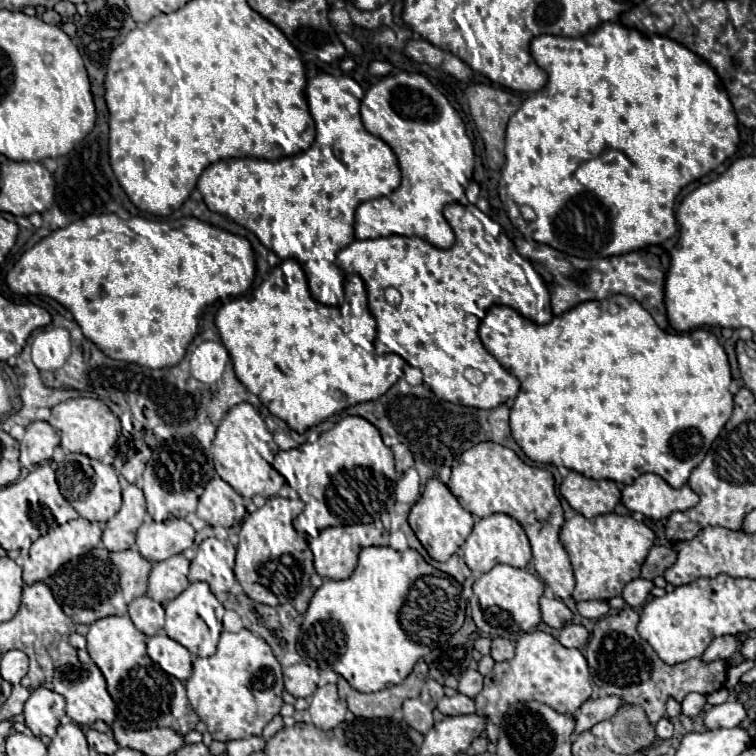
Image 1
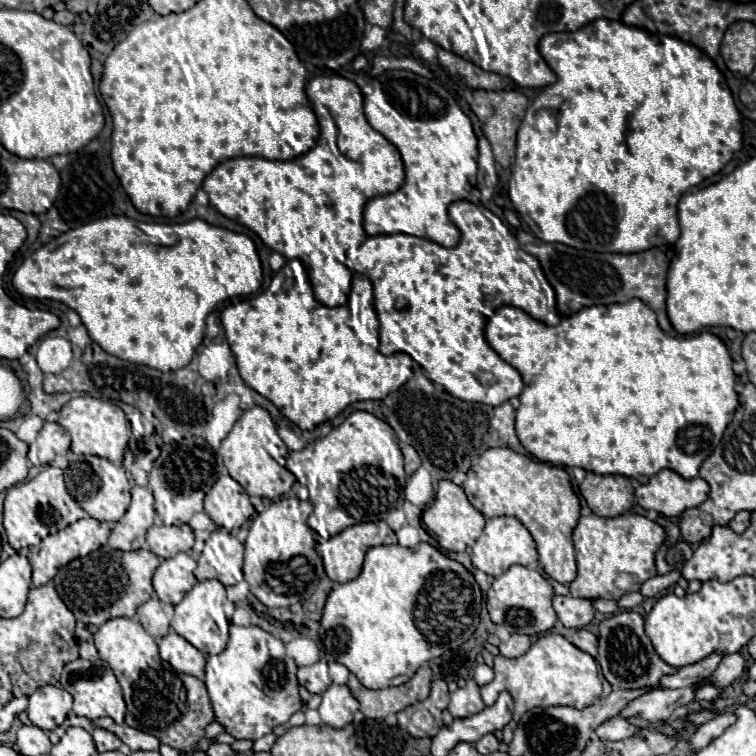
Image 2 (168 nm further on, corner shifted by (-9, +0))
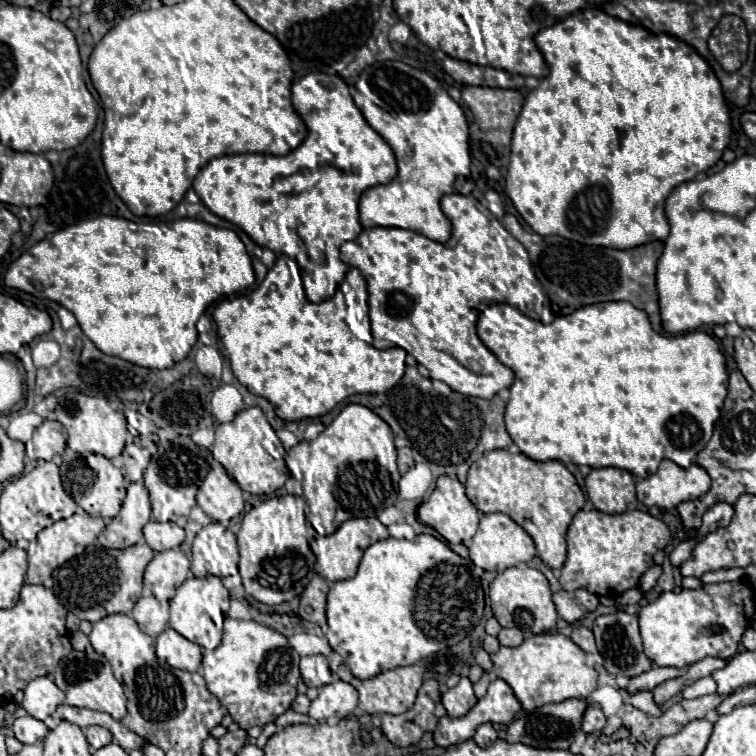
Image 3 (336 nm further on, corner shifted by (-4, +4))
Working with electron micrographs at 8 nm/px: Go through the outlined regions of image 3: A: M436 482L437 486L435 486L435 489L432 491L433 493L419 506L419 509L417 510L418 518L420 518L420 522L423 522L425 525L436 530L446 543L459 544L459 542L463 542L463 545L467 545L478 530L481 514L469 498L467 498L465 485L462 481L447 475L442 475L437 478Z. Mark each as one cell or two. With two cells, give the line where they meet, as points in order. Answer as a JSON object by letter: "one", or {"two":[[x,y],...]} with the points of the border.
{"A":"one"}

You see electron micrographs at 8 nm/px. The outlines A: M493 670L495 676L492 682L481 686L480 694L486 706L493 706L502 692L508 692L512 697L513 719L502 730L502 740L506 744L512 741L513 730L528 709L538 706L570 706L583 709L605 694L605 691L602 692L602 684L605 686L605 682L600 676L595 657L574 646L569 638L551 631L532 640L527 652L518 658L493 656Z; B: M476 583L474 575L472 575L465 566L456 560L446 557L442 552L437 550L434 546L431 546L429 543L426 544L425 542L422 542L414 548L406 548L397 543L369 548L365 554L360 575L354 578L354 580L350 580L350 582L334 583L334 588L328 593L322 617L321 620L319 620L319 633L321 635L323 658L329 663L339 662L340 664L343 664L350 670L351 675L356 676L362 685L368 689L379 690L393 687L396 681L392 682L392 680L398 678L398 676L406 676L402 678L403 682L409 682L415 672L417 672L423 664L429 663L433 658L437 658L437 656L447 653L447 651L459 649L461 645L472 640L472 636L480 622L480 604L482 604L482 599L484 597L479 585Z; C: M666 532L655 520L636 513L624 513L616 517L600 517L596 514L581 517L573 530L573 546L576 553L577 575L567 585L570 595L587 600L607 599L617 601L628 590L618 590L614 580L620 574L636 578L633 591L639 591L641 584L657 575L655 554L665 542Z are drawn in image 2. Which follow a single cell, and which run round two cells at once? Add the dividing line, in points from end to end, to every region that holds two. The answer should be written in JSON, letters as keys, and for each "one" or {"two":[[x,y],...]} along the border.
{"A":"one","B":"one","C":"one"}

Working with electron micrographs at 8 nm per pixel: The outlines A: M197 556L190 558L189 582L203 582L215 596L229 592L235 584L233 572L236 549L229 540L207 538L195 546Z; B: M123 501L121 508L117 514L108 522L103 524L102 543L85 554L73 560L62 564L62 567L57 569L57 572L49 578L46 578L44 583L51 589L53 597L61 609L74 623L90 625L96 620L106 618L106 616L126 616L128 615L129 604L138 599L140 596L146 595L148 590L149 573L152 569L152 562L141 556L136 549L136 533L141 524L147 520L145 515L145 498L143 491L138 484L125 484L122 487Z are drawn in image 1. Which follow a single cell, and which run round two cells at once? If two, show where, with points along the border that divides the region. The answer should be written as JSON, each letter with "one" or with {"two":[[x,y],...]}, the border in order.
{"A":"one","B":{"two":[[101,543],[110,551],[135,549]]}}

